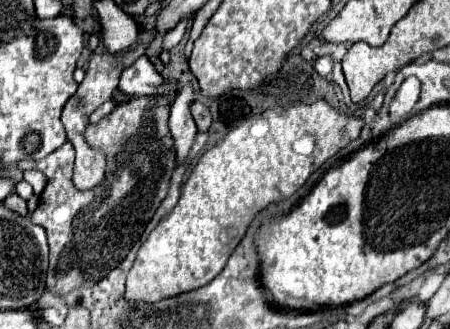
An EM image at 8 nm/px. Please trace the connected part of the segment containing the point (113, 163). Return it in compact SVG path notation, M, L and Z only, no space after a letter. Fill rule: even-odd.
M139 97L117 105L99 123L87 125L85 139L89 147L103 151L107 157L107 175L97 189L75 189L71 181L75 151L69 141L45 159L17 165L21 169L37 169L47 177L31 221L41 225L49 237L47 289L53 295L67 295L77 287L93 287L113 271L127 257L165 199L175 169L175 147L167 127L169 107L165 97Z

